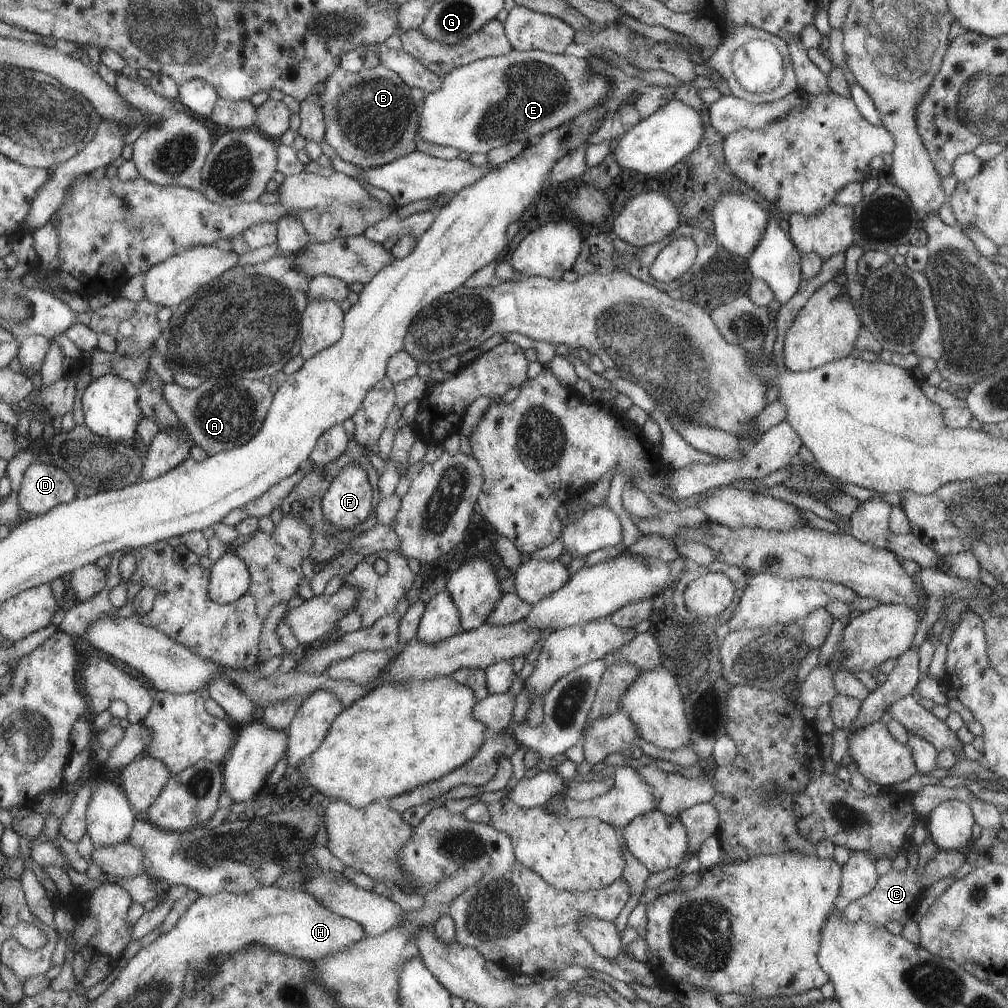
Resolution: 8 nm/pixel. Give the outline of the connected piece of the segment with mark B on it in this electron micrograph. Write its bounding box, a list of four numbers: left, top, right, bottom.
[316,63,420,171]

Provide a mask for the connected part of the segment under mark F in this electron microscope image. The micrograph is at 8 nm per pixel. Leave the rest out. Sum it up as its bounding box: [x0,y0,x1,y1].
[322,459,373,529]

